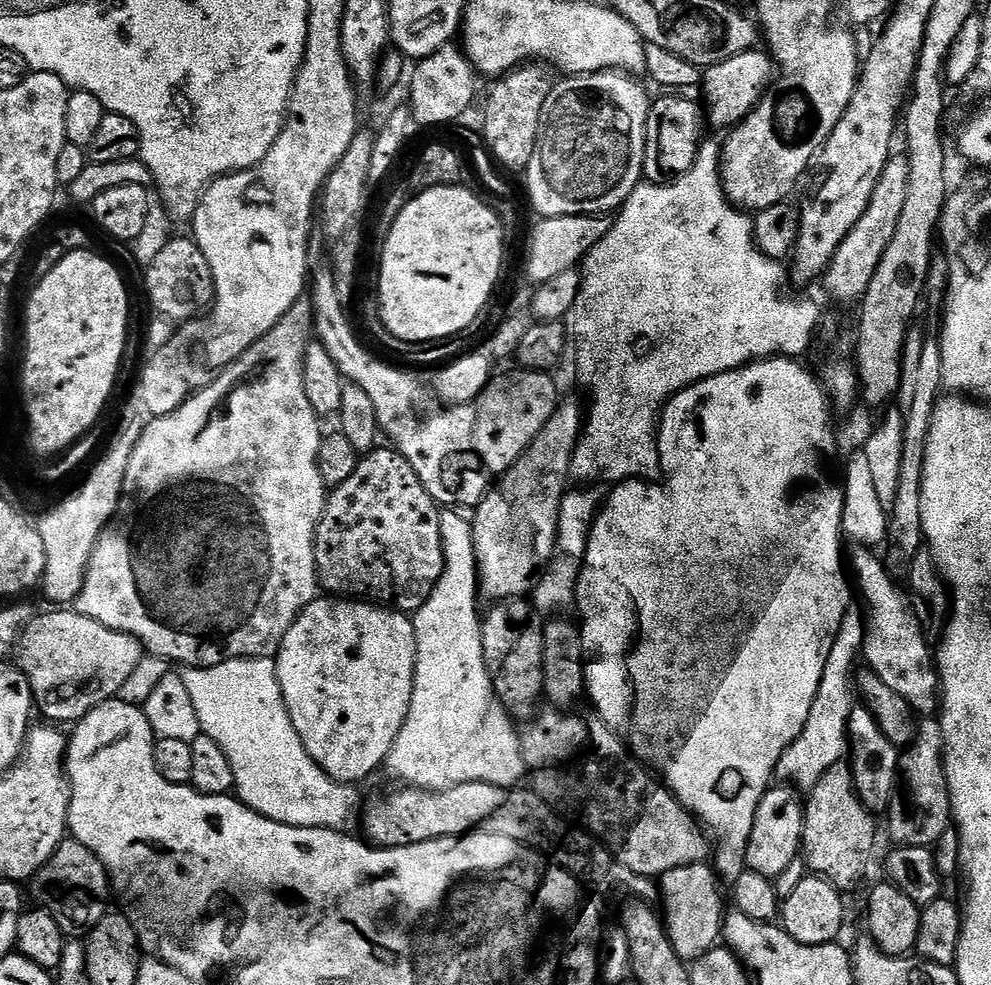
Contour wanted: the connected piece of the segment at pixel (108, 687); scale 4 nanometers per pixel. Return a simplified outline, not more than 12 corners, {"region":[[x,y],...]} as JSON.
{"region":[[75,610],[14,645],[45,721],[79,722],[146,653]]}

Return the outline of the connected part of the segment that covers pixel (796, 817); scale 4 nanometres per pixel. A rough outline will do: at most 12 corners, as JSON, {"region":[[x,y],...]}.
{"region":[[769,787],[744,851],[747,871],[775,878],[801,855],[804,805]]}

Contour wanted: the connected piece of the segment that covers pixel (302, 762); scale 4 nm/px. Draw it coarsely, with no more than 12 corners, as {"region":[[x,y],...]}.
{"region":[[275,659],[183,673],[250,810],[347,829],[359,787],[310,758]]}

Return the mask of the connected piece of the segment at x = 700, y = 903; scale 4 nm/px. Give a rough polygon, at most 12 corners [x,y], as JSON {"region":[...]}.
{"region":[[707,863],[659,877],[668,941],[685,962],[717,947],[726,907]]}

